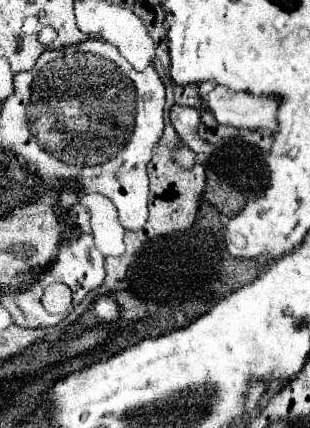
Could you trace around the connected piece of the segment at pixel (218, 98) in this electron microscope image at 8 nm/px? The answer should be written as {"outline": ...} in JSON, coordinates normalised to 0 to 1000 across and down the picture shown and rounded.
{"outline":[[[645,196],[645,229],[671,243],[703,290],[800,299],[800,304],[890,304],[890,229],[800,224],[800,215],[748,215],[710,196]]]}

